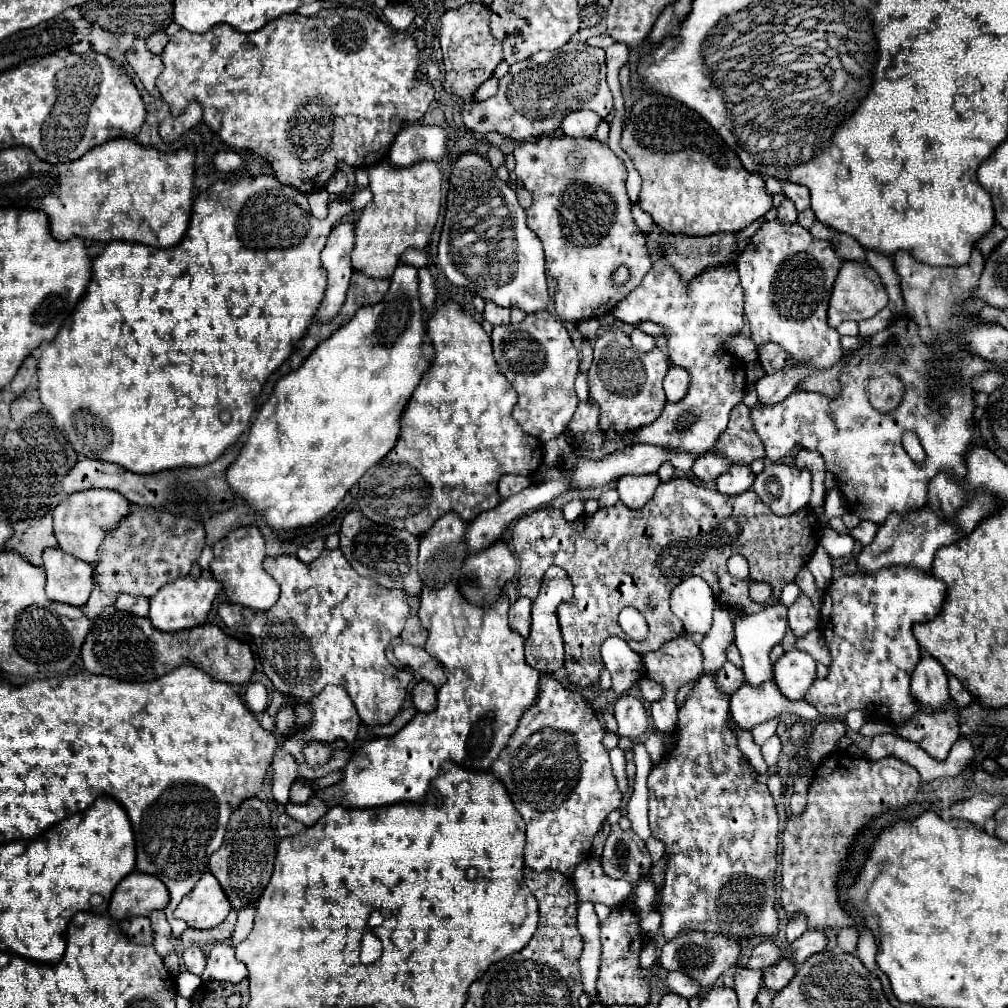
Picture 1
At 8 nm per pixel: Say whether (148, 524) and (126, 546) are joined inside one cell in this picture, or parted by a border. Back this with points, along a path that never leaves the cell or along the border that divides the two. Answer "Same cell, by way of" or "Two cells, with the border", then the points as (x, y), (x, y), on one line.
Same cell, by way of (149, 544), (132, 549)

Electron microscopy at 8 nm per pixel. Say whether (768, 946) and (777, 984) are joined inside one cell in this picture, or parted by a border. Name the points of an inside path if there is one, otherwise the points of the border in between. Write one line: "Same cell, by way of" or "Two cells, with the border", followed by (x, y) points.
Two cells, with the border (764, 972), (769, 967), (776, 965), (782, 959)

